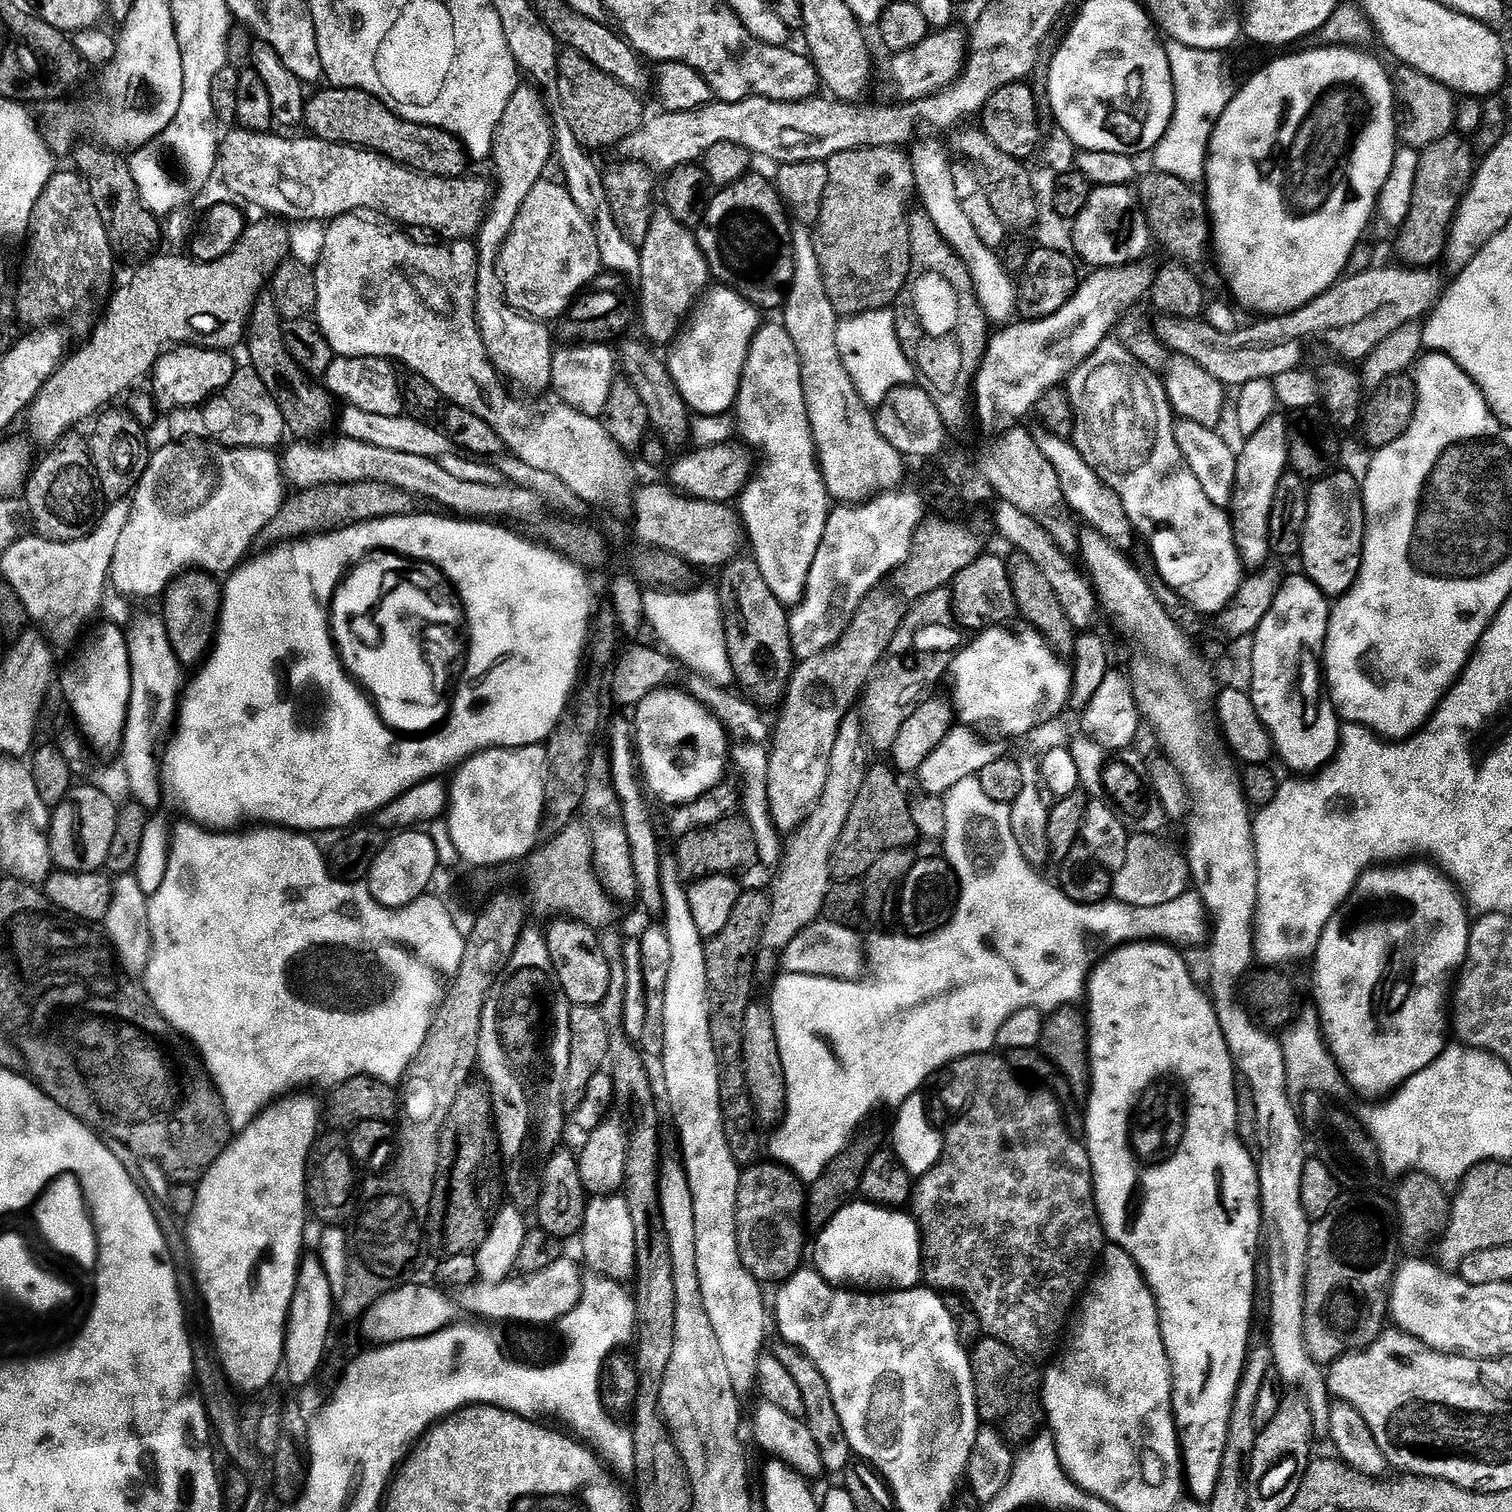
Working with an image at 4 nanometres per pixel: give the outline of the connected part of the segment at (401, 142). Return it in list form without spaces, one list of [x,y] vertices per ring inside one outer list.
[[[324,86],[315,96],[319,100],[328,100],[332,126],[346,126],[348,136],[342,138],[342,144],[381,152],[394,162],[405,164],[415,172],[423,172],[425,176],[460,178],[467,173],[464,171],[467,170],[468,164],[470,165],[468,149],[460,139],[451,136],[446,130],[405,120],[403,116],[384,105],[377,96],[357,88]]]

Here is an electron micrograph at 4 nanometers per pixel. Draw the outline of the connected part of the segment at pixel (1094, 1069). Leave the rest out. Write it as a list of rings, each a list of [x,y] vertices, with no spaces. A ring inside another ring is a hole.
[[[1139,942],[1125,944],[1117,947],[1115,950],[1109,951],[1107,955],[1105,955],[1103,959],[1101,959],[1099,963],[1093,967],[1090,973],[1090,979],[1086,985],[1086,1001],[1088,1000],[1088,1008],[1086,1007],[1086,1019],[1088,1021],[1088,1054],[1090,1057],[1090,1085],[1092,1084],[1092,1097],[1088,1100],[1088,1140],[1086,1139],[1086,1147],[1088,1150],[1088,1157],[1092,1163],[1092,1183],[1094,1185],[1096,1210],[1100,1217],[1104,1235],[1113,1245],[1115,1245],[1115,1247],[1126,1250],[1126,1254],[1130,1254],[1130,1258],[1134,1258],[1134,1262],[1140,1268],[1140,1273],[1144,1275],[1144,1281],[1148,1284],[1149,1288],[1152,1289],[1153,1296],[1156,1297],[1156,1311],[1160,1321],[1162,1338],[1164,1339],[1164,1345],[1166,1346],[1168,1361],[1172,1364],[1172,1412],[1176,1416],[1176,1430],[1180,1437],[1180,1450],[1184,1462],[1186,1488],[1189,1493],[1193,1492],[1191,1495],[1195,1497],[1197,1501],[1208,1502],[1211,1501],[1213,1494],[1216,1493],[1218,1478],[1220,1477],[1220,1471],[1222,1470],[1222,1462],[1224,1461],[1224,1451],[1228,1445],[1228,1427],[1231,1424],[1232,1407],[1235,1402],[1236,1392],[1239,1390],[1240,1380],[1244,1376],[1246,1361],[1250,1356],[1250,1353],[1248,1354],[1248,1335],[1252,1332],[1252,1303],[1256,1300],[1255,1256],[1256,1251],[1258,1251],[1259,1248],[1261,1251],[1262,1248],[1260,1174],[1258,1171],[1257,1161],[1255,1159],[1247,1160],[1247,1158],[1244,1157],[1244,1155],[1248,1152],[1248,1148],[1242,1141],[1240,1141],[1240,1132],[1236,1129],[1236,1123],[1240,1120],[1240,1108],[1236,1105],[1236,1080],[1238,1084],[1238,1073],[1236,1071],[1236,1064],[1232,1060],[1230,1050],[1226,1046],[1226,1038],[1224,1037],[1223,1027],[1220,1025],[1220,1018],[1215,1014],[1215,1006],[1210,999],[1209,993],[1205,991],[1201,985],[1196,984],[1194,979],[1191,977],[1191,972],[1188,969],[1189,961],[1187,959],[1183,960],[1183,958],[1171,948],[1173,945],[1171,943],[1168,944],[1139,944]],[[1122,1104],[1136,1104],[1136,1108],[1134,1108],[1134,1118],[1136,1118],[1136,1120],[1134,1120],[1134,1126],[1128,1126],[1128,1140],[1132,1140],[1132,1144],[1136,1144],[1136,1170],[1132,1168],[1130,1156],[1128,1156],[1126,1152],[1122,1152],[1122,1150],[1120,1150],[1120,1148],[1122,1148],[1122,1144],[1118,1146],[1118,1144],[1114,1144],[1114,1142],[1112,1142],[1112,1144],[1110,1144],[1110,1150],[1108,1150],[1108,1142],[1106,1142],[1106,1138],[1108,1138],[1108,1136],[1106,1136],[1106,1132],[1104,1132],[1104,1130],[1108,1130],[1108,1128],[1106,1128],[1106,1126],[1110,1124],[1110,1122],[1108,1122],[1108,1118],[1110,1118],[1110,1114],[1112,1114],[1112,1112],[1118,1112],[1120,1108],[1124,1108]]]

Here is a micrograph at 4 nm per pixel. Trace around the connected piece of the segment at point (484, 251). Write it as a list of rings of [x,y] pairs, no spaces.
[[[516,89],[510,102],[507,103],[506,112],[496,131],[491,159],[498,172],[499,184],[497,182],[484,224],[476,235],[479,263],[483,267],[490,268],[495,265],[500,250],[516,222],[523,201],[535,184],[545,177],[550,158],[553,159],[556,138],[554,140],[548,110],[541,95],[543,93],[536,90],[533,96],[528,96],[524,100],[523,91]]]

